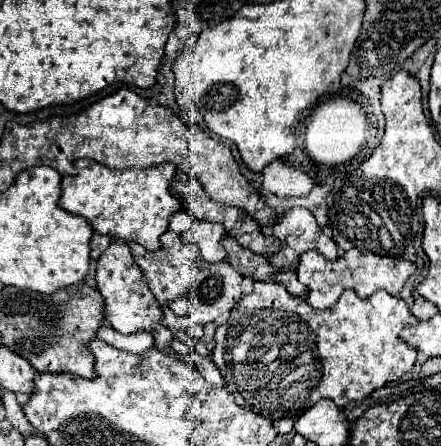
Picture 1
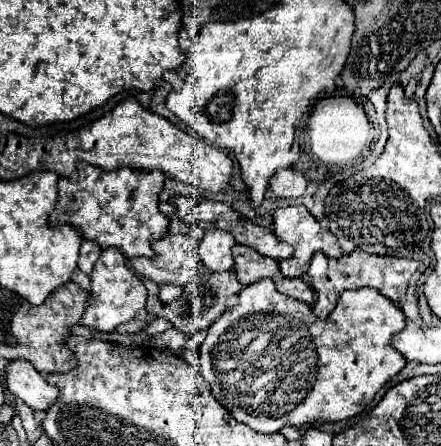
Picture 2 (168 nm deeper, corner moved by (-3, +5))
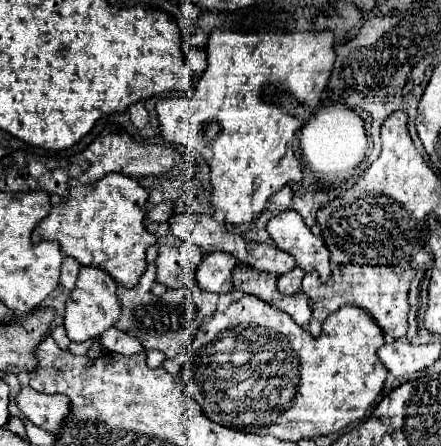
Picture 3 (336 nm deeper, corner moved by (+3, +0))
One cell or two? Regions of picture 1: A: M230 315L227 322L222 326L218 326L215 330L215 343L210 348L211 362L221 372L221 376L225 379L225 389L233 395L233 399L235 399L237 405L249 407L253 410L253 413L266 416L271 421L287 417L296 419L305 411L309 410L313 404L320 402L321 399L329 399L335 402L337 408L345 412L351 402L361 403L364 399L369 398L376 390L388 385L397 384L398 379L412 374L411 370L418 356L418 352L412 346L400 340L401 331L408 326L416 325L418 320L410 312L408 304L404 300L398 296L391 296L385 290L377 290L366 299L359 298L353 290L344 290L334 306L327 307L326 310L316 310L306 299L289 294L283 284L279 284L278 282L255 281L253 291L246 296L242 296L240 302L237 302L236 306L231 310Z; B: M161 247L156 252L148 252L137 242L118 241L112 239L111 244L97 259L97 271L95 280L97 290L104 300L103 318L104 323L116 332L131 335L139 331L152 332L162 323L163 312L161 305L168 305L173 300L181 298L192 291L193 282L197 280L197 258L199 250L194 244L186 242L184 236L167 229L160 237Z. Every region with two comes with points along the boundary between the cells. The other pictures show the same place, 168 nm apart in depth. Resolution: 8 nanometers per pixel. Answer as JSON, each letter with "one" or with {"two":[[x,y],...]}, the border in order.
{"A":"one","B":{"two":[[128,243],[134,263],[142,273],[150,291],[160,305]]}}

